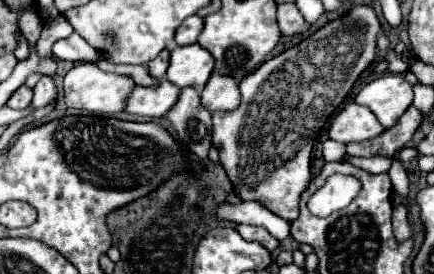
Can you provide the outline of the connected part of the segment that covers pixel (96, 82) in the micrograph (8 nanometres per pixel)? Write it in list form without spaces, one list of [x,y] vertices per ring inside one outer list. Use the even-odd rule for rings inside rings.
[[[79,64],[71,68],[65,76],[65,104],[69,108],[81,108],[87,112],[101,112],[101,114],[115,114],[125,110],[127,98],[133,92],[135,82],[131,76],[121,76],[113,72],[103,72],[95,64]]]

